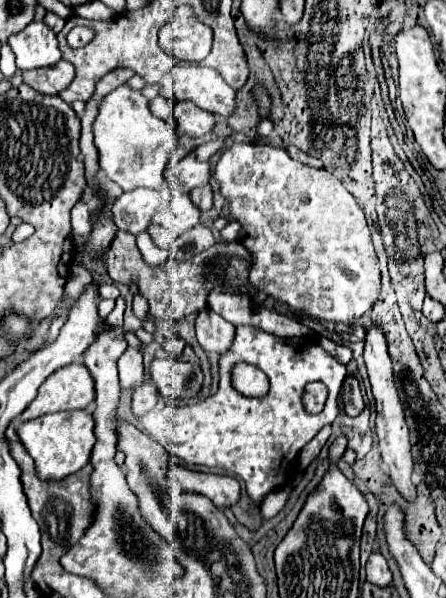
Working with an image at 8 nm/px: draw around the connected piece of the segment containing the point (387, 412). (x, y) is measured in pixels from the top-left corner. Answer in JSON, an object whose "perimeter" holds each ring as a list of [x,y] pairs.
{"perimeter":[[[372,325],[366,331],[364,339],[364,361],[368,367],[368,377],[372,385],[372,393],[376,399],[376,435],[378,435],[378,447],[382,451],[382,461],[390,469],[390,479],[396,487],[396,491],[406,499],[414,501],[416,499],[416,487],[412,483],[412,457],[410,457],[410,441],[408,441],[408,427],[404,421],[404,411],[402,403],[398,399],[398,391],[394,385],[392,377],[392,361],[388,355],[388,341],[380,325]]]}

